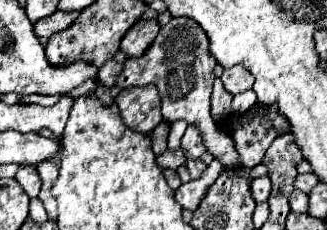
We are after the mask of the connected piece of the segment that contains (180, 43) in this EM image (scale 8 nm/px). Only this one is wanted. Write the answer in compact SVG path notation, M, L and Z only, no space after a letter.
M188 17L172 19L164 25L156 37L156 41L148 47L148 51L138 59L128 59L122 75L118 77L118 87L134 87L134 85L156 85L162 97L162 115L168 121L184 119L194 123L204 135L206 149L222 161L222 165L238 165L238 153L230 135L224 135L216 121L210 117L210 93L214 83L214 67L216 59L208 51L208 37L204 29Z

